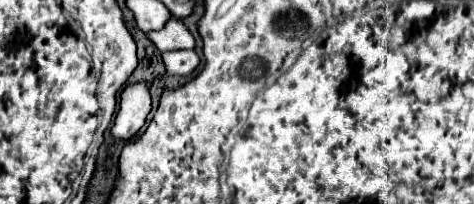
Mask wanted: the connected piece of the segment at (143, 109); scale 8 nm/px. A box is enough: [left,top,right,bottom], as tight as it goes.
[112,81,150,141]

